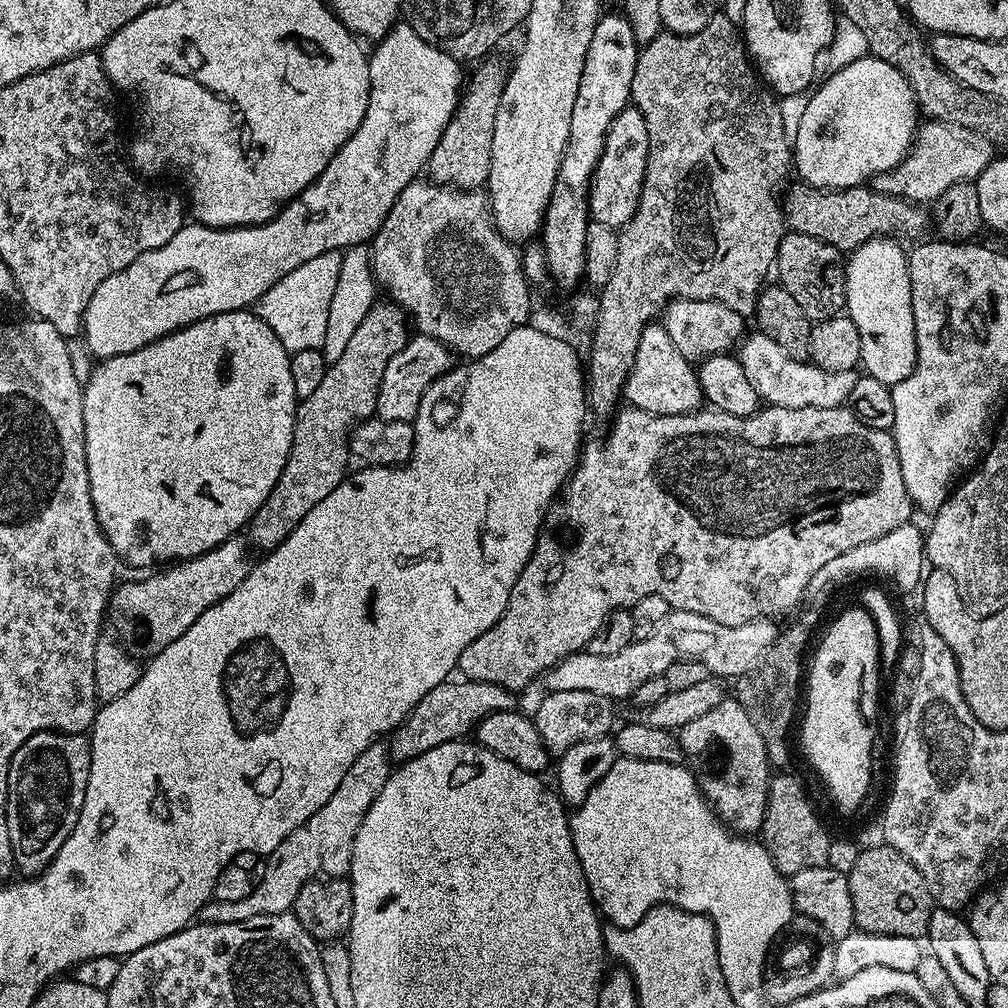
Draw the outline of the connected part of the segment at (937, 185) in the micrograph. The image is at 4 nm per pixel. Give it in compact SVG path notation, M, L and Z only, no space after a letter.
M931 118L919 125L912 148L896 168L875 177L874 187L887 196L913 202L936 201L950 186L975 182L994 158L994 146L969 128Z

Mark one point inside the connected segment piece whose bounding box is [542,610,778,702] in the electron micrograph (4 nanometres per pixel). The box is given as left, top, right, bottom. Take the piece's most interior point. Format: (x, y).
(724, 651)

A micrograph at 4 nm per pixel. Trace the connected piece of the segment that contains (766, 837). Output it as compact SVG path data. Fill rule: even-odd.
M773 775L769 779L762 843L774 866L786 878L798 874L798 870L810 870L814 866L827 864L832 840L798 777Z

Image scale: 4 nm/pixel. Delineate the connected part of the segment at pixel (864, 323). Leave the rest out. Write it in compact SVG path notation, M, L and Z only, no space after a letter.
M876 236L853 250L845 267L844 307L862 338L860 364L867 375L889 386L910 378L916 365L908 252L900 244L899 239Z

